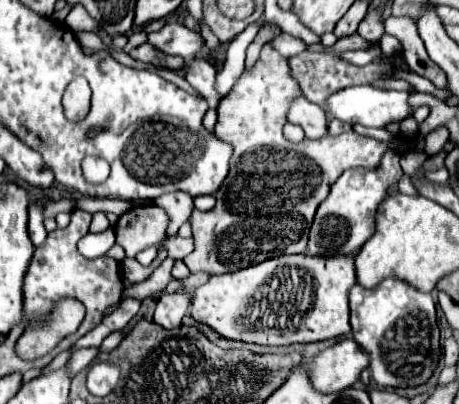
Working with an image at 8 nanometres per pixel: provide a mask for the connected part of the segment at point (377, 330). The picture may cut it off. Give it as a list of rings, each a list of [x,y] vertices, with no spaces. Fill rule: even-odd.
[[[384,279],[382,283],[378,283],[376,287],[360,287],[360,285],[354,285],[352,291],[350,291],[350,323],[352,323],[352,337],[354,341],[366,351],[370,353],[372,357],[372,363],[370,363],[370,373],[372,373],[372,379],[382,385],[382,387],[414,387],[414,385],[420,385],[420,383],[426,383],[430,379],[430,375],[434,373],[436,365],[438,365],[438,359],[440,359],[440,333],[438,333],[438,325],[436,325],[436,303],[432,299],[430,293],[422,293],[418,291],[416,287],[412,287],[410,283],[406,281],[400,281],[400,279]]]

